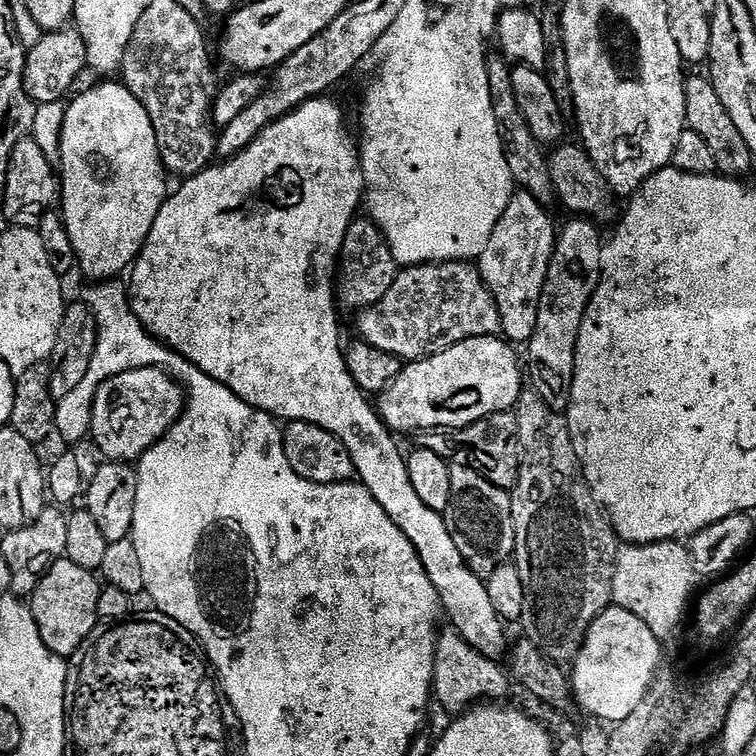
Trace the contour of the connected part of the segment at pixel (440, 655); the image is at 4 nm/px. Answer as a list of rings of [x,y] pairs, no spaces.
[[[445,630],[439,633],[432,675],[435,703],[440,703],[451,714],[463,714],[481,702],[503,701],[508,684],[509,673],[497,661],[478,654],[478,650],[474,650],[474,646],[467,644],[457,632]]]

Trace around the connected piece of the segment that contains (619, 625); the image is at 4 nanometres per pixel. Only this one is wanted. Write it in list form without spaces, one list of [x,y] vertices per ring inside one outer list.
[[[610,606],[590,626],[584,646],[571,665],[575,703],[579,707],[581,704],[590,715],[609,720],[612,726],[630,718],[652,684],[659,656],[660,646],[655,635],[650,634],[650,626],[646,626],[638,614]]]

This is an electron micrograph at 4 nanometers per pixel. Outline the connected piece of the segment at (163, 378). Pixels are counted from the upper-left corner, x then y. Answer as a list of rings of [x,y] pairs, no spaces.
[[[139,368],[105,377],[96,392],[92,410],[91,439],[95,440],[104,458],[115,463],[133,463],[144,456],[146,450],[165,436],[184,412],[186,392],[183,385],[169,376],[165,369]]]

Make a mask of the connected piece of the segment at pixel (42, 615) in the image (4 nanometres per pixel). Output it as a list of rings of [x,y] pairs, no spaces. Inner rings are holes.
[[[67,558],[57,560],[40,579],[40,585],[30,597],[30,607],[34,622],[38,622],[38,634],[42,634],[42,642],[46,642],[48,649],[56,656],[70,658],[97,628],[100,620],[98,598],[101,587],[96,572],[86,570]]]

